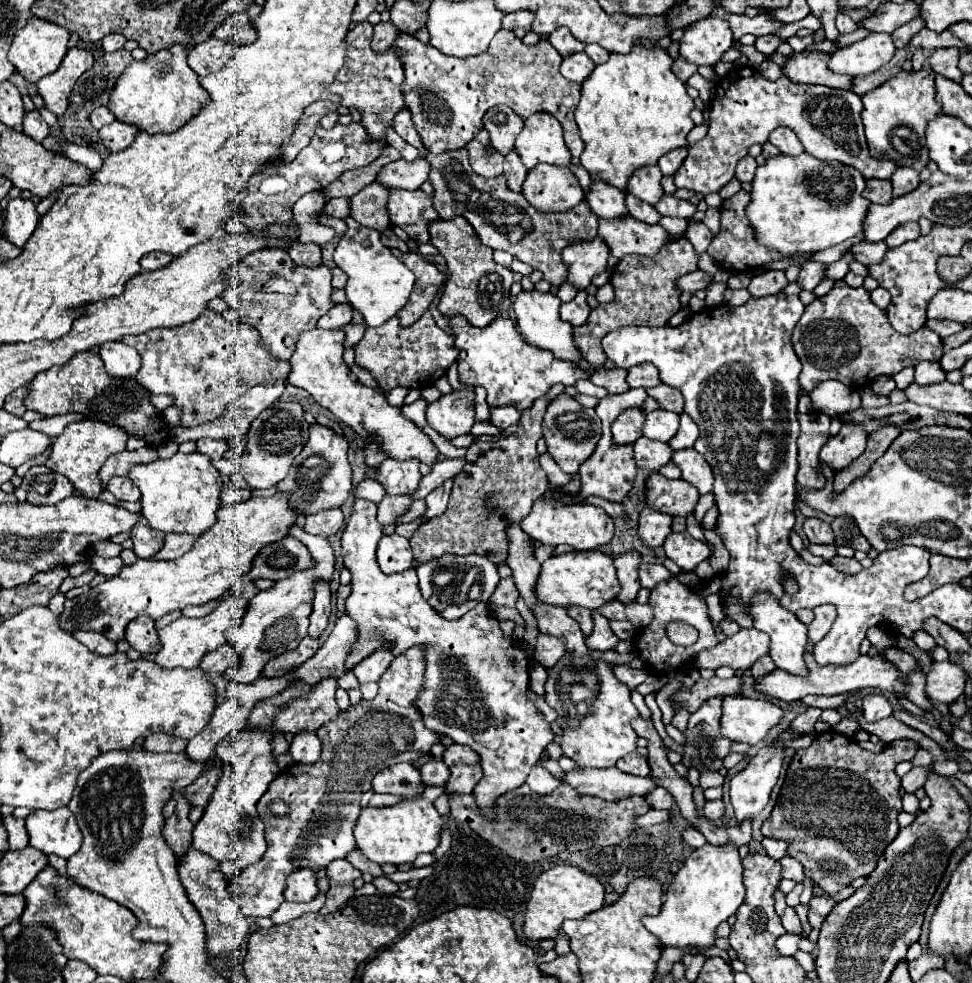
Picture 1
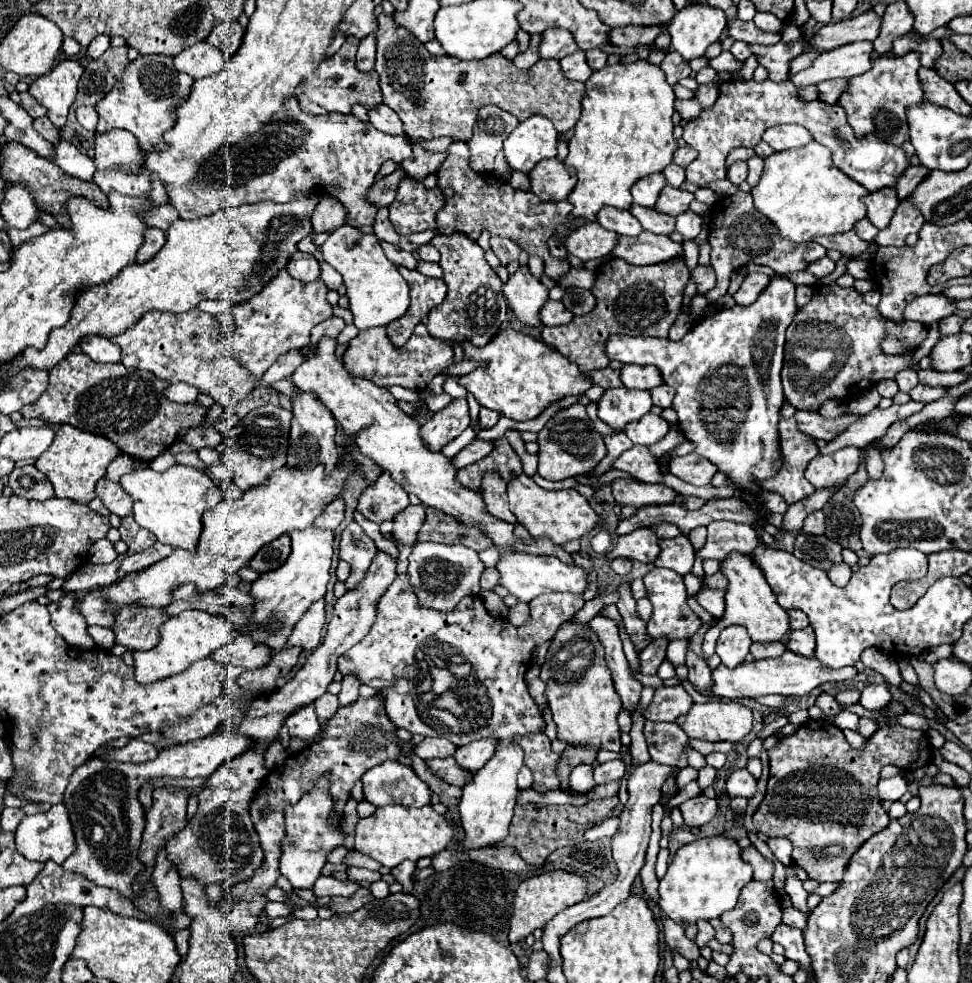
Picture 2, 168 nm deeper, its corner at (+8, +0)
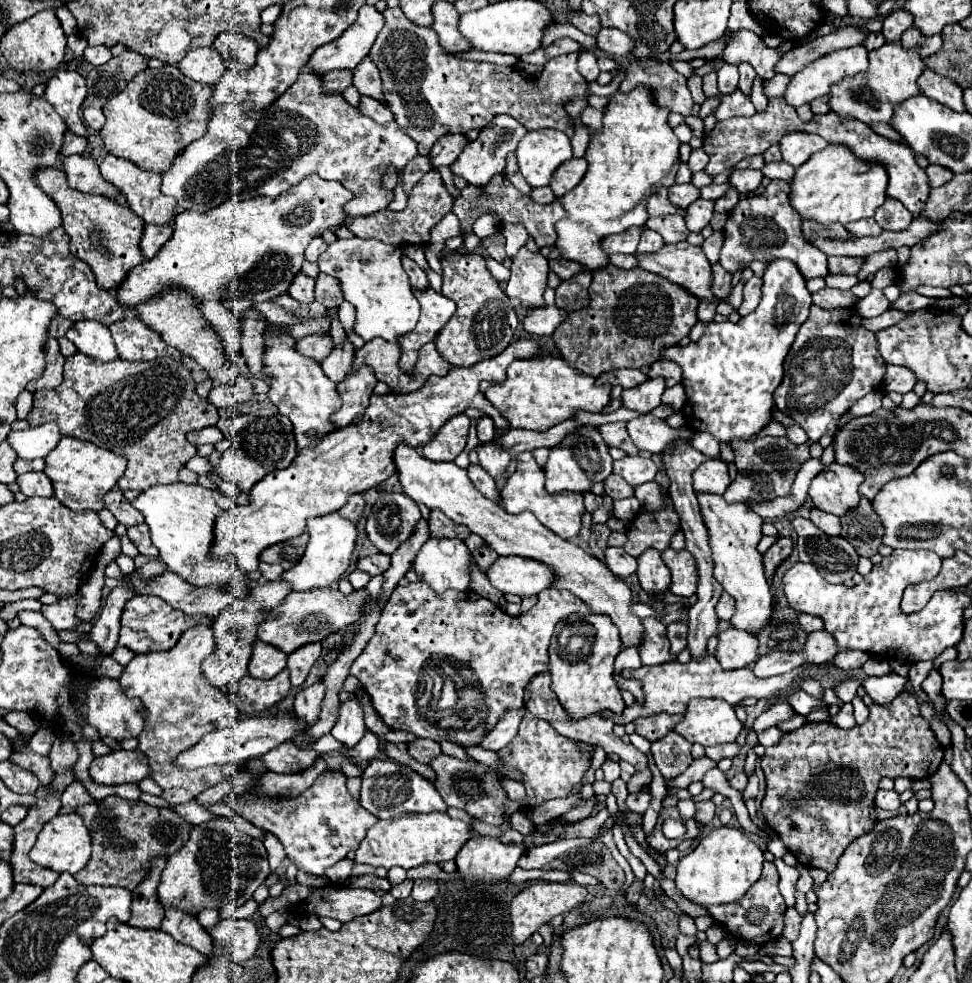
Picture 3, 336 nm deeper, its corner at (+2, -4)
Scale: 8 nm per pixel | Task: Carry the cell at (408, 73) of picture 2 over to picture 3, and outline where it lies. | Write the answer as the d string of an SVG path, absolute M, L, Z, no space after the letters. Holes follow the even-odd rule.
M400 7L394 9L384 9L384 27L376 39L376 43L370 49L370 59L376 63L382 75L382 91L388 99L388 107L394 113L396 123L410 135L416 145L418 153L428 155L432 145L446 133L468 133L470 129L484 129L496 115L510 115L516 121L520 121L528 131L536 129L566 129L568 123L568 113L564 111L564 101L570 97L588 97L586 91L586 79L578 73L576 61L578 53L566 53L550 59L544 65L544 71L538 79L528 79L524 77L518 69L514 67L500 67L492 63L476 63L476 61L466 61L450 55L444 51L438 43L438 33L432 27L418 27L410 19L404 17Z

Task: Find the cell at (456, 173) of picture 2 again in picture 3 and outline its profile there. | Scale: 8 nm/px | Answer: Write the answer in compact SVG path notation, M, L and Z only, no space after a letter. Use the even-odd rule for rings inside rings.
M504 173L500 175L494 175L494 179L486 185L486 187L466 187L460 197L454 201L454 209L452 209L458 219L460 219L460 225L462 225L462 231L472 231L472 223L484 215L484 213L490 213L494 215L494 219L498 221L498 225L506 225L506 223L524 223L524 227L528 229L528 233L534 237L536 245L538 247L544 247L544 245L554 245L556 243L556 231L554 231L554 223L558 219L564 217L564 209L558 201L542 207L538 203L534 203L528 195L522 195L510 181Z

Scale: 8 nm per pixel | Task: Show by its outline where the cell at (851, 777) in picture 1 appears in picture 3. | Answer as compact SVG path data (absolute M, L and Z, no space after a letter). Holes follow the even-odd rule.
M904 691L890 703L868 707L870 715L862 725L840 729L830 721L806 723L796 731L784 733L778 745L766 747L760 765L766 775L766 795L762 799L762 815L766 823L778 833L788 851L804 865L834 871L840 855L862 833L874 829L874 795L883 777L919 779L934 775L944 759L944 747L934 737L930 725L920 717L918 701L912 693Z

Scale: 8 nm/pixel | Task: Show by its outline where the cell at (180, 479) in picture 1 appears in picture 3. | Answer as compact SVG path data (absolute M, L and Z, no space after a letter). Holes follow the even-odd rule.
M178 481L178 483L156 485L156 487L146 489L144 493L140 493L138 499L134 499L132 505L144 515L144 519L150 527L152 543L158 547L160 557L166 563L168 571L178 573L184 581L188 581L190 585L196 585L196 587L224 587L226 583L240 583L240 585L250 583L250 579L246 577L246 571L238 563L234 565L233 557L229 560L224 557L210 557L216 517L234 507L234 501L228 499L222 491L210 491L210 489L204 489L202 485L186 485L186 483Z

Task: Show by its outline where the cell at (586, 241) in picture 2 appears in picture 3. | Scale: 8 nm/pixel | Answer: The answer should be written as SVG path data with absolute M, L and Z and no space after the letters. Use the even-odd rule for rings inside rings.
M630 227L624 233L610 235L610 239L604 239L602 247L606 253L634 253L640 241L642 227Z

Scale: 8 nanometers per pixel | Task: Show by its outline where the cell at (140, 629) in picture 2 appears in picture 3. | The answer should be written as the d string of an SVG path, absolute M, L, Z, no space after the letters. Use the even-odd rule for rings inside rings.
M136 595L124 605L118 645L128 647L134 653L168 651L178 643L178 639L184 631L188 631L190 627L196 627L196 625L212 625L212 621L214 619L204 617L204 615L186 615L186 613L170 607L164 599L150 597L150 595Z

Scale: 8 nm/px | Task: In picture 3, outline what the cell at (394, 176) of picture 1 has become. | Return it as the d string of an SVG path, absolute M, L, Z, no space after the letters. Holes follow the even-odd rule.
M450 133L450 135L442 135L442 139L438 139L438 143L434 145L434 149L430 151L430 163L434 169L446 165L450 167L458 155L464 151L464 147L468 145L468 137L464 133Z

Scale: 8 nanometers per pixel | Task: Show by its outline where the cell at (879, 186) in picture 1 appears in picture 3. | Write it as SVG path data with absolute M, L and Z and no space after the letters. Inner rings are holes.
M888 197L886 203L882 207L878 207L874 219L882 229L902 231L902 229L906 229L910 225L914 215L910 215L910 211L906 211L906 207L902 207L902 203Z

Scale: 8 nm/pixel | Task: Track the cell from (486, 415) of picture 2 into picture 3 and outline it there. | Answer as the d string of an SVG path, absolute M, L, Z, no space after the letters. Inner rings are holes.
M484 415L484 417L476 423L476 433L478 433L480 443L492 441L494 435L496 435L496 431L494 431L494 421L492 421L488 415Z

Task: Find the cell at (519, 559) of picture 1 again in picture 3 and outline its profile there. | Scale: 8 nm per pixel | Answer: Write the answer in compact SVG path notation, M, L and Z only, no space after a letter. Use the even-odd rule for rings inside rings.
M490 441L490 443L482 443L478 447L478 459L480 459L480 465L494 477L498 489L502 489L502 483L506 481L504 471L512 457L498 443Z

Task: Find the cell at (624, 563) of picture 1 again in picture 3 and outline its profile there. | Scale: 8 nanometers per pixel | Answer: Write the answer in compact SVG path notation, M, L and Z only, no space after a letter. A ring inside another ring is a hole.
M648 617L642 623L644 623L644 643L640 645L642 665L658 665L670 661L672 653L666 637L666 625L656 617Z

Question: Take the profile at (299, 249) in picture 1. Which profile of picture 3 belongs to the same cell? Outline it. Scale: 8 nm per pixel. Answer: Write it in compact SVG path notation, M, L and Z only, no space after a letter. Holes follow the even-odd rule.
M300 273L300 275L294 277L294 283L290 285L288 295L290 295L292 299L296 299L298 303L308 305L308 303L314 301L314 285L316 285L316 279L306 277L304 273Z

